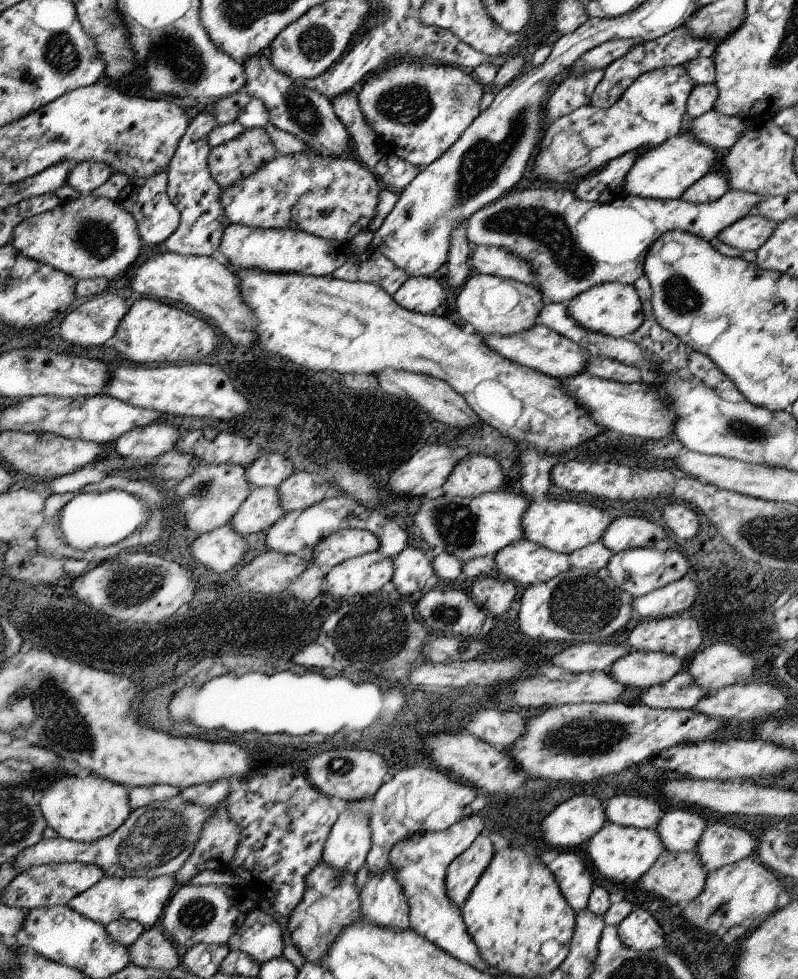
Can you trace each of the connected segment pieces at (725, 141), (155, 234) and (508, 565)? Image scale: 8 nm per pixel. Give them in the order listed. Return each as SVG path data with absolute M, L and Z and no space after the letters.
M709 110L709 112L701 114L699 118L685 122L683 130L689 130L693 140L709 144L715 150L717 148L729 150L741 138L745 128L747 128L747 122L743 122L735 116L721 116L719 112Z
M163 170L159 174L153 174L153 176L147 176L147 178L129 180L125 184L125 188L119 192L119 196L115 198L115 202L125 212L129 212L129 216L133 218L133 222L137 226L139 240L145 246L165 242L179 226L179 212L175 210L175 206L167 198L167 170Z
M517 540L495 554L495 576L521 586L543 584L569 570L569 556L541 548L529 540Z

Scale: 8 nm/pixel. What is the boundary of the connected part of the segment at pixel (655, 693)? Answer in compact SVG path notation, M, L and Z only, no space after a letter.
M681 670L667 682L655 684L641 692L641 704L657 710L695 710L695 704L705 698L707 692L691 682L691 676Z

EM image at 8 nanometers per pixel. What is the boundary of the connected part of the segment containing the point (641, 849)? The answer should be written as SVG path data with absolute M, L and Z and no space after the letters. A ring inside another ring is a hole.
M607 822L601 832L593 834L589 842L585 844L585 852L589 856L589 864L595 866L595 870L603 876L609 878L617 884L629 884L637 882L651 866L653 862L661 856L663 844L659 840L659 834L655 830L641 830L641 828L631 828L631 826L617 826Z

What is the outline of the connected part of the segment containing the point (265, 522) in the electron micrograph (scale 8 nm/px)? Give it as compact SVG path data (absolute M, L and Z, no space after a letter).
M251 488L249 498L237 508L231 520L231 530L249 536L263 530L269 530L281 516L283 508L279 504L277 490L273 488Z

